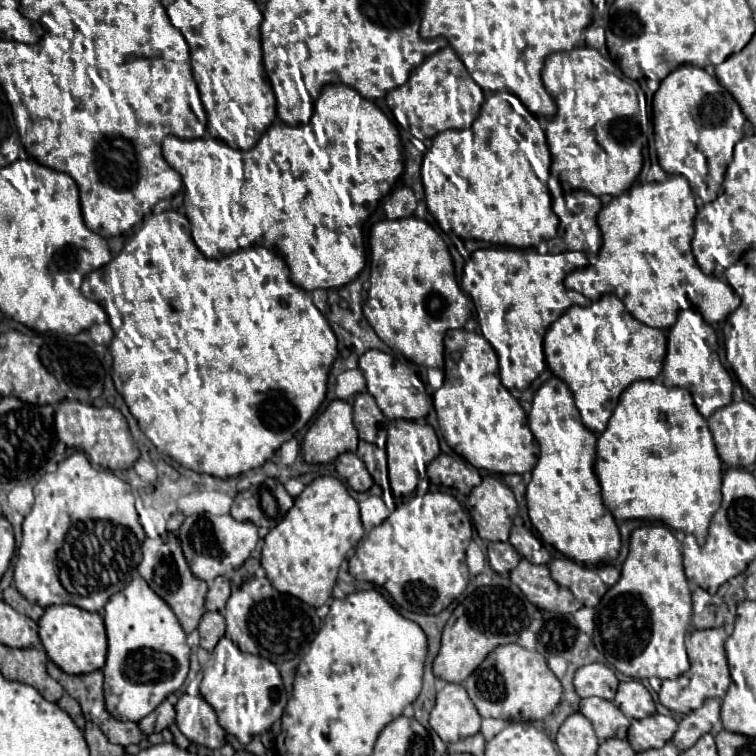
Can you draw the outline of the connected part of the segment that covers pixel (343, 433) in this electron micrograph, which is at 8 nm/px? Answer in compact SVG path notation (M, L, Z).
M335 399L309 427L303 439L303 457L307 463L329 463L341 453L357 451L357 441L353 407Z

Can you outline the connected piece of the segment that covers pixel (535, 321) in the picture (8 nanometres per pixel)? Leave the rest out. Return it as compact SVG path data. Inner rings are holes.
M477 249L467 261L461 278L462 290L473 299L477 309L477 320L480 331L493 345L499 357L499 377L507 389L527 389L531 381L535 381L545 369L545 353L543 353L543 337L553 321L557 321L571 305L589 305L577 291L569 291L563 285L563 279L571 271L587 265L571 265L565 259L565 253L542 255L535 249Z

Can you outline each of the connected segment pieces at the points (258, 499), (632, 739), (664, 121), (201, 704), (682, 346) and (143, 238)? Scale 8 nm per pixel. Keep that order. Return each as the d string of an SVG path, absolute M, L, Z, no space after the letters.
M265 479L261 485L251 487L249 493L237 493L231 517L237 521L251 521L257 527L273 529L293 507L293 497L277 479Z
M649 715L645 719L633 719L629 727L629 743L635 751L645 751L665 745L677 731L677 721L667 715Z
M681 65L661 81L651 109L647 139L649 155L656 154L652 163L661 165L667 173L683 175L705 203L717 199L725 169L733 159L733 147L743 137L745 115L737 101L705 69Z
M181 695L175 711L177 727L189 741L209 749L221 749L225 745L225 731L217 723L213 707L203 697Z
M681 311L677 323L669 329L667 335L667 351L662 369L663 383L685 387L691 391L693 401L699 413L707 419L713 411L731 403L733 383L727 369L721 365L718 357L717 336L712 327L709 327L701 313L697 311Z
M174 210L163 211L159 215L151 213L143 219L141 229L125 243L123 251L109 261L109 265L103 265L101 269L91 271L81 291L91 301L97 301L107 317L109 325L113 327L113 341L109 345L113 358L113 381L116 390L121 394L131 415L139 421L141 431L151 439L151 443L165 455L169 455L179 465L193 469L197 473L207 473L213 477L235 477L239 473L245 473L249 469L261 467L267 459L275 455L275 451L293 437L299 429L303 429L309 419L316 414L321 401L327 393L327 375L329 369L337 357L337 337L325 317L309 299L307 291L293 285L289 279L289 267L283 257L275 255L273 251L265 247L249 247L239 249L227 257L221 259L207 259L197 249L197 245L191 239L191 225L185 215Z

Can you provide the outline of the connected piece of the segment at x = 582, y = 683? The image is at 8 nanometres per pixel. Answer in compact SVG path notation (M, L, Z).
M591 663L591 665L577 669L573 683L575 683L575 691L579 697L597 695L609 701L615 697L615 691L619 685L613 669L609 669L603 663Z

